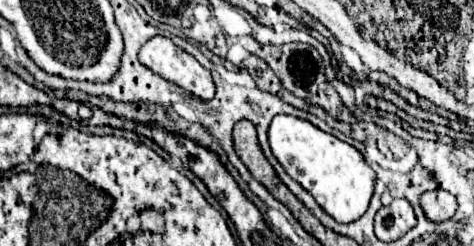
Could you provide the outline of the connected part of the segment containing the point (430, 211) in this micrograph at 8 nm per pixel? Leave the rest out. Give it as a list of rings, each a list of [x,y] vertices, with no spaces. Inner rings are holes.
[[[432,190],[420,196],[420,206],[428,220],[444,222],[456,212],[456,198],[446,190]]]

